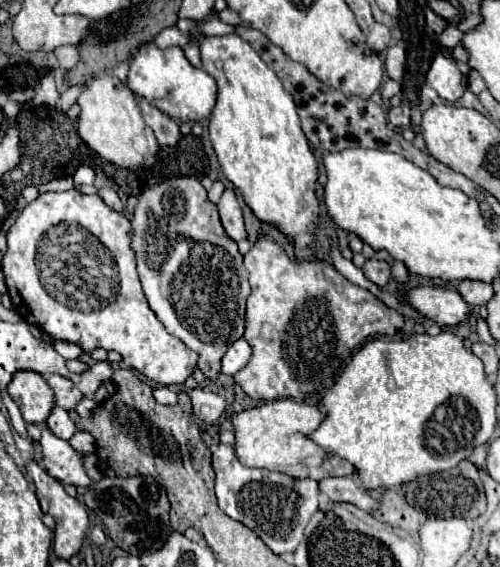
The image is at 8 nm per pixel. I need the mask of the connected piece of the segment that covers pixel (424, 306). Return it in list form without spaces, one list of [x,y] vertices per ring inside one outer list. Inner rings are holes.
[[[419,287],[407,293],[407,301],[439,327],[453,327],[471,319],[471,307],[457,289]]]

